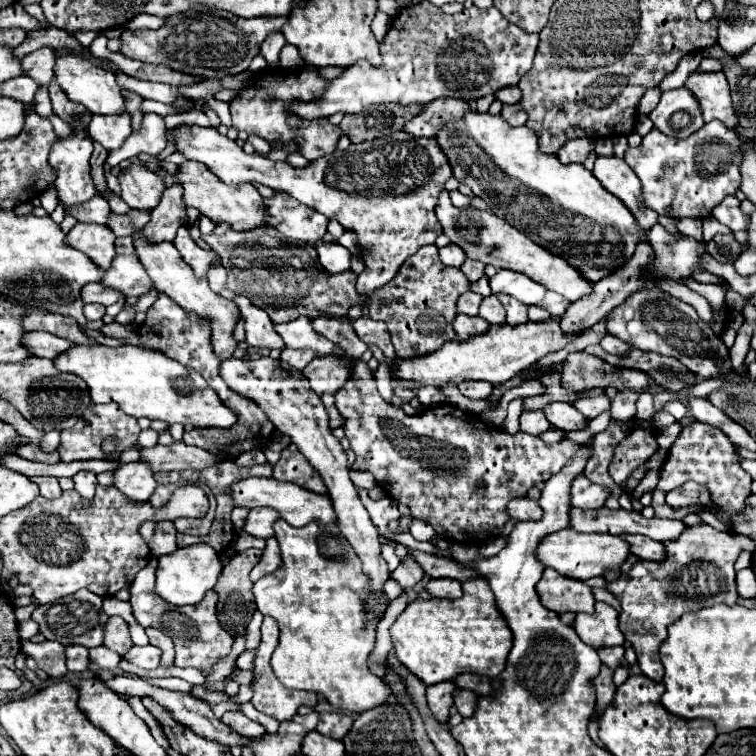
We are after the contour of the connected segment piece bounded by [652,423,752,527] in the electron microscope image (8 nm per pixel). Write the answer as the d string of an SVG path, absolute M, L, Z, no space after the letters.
M690 423L684 427L682 435L674 443L674 447L668 451L666 463L660 469L660 481L658 487L652 491L652 507L656 517L662 519L682 520L688 514L694 513L696 507L685 507L678 510L664 508L664 497L672 487L680 487L686 481L698 481L700 485L708 487L712 493L714 503L720 505L720 511L712 511L724 525L730 525L730 517L744 509L744 499L750 495L750 483L752 477L738 465L734 455L734 445L728 441L728 437L706 423Z

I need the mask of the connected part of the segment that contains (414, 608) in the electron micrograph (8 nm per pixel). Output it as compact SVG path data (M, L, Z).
M482 575L472 577L472 581L462 583L464 595L460 599L416 599L412 601L404 613L390 627L390 635L394 641L394 653L398 661L414 673L424 685L434 685L440 681L448 681L458 673L476 673L494 679L506 667L506 657L512 647L512 631L500 611L496 609L496 601L492 601L492 589Z

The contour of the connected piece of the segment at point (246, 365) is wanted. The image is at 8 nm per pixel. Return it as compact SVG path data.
M230 357L228 361L220 363L220 377L226 381L226 385L234 393L254 401L266 413L266 417L274 423L274 427L280 433L288 435L292 439L292 443L306 455L306 459L312 463L312 467L320 473L324 485L330 491L330 499L332 499L334 511L338 515L340 533L354 547L356 555L362 561L364 575L368 575L372 581L372 597L368 597L368 619L372 619L372 617L382 619L384 611L388 607L388 599L382 593L382 587L388 581L390 571L386 567L386 561L382 559L380 533L374 527L366 507L362 505L362 501L358 497L358 489L354 487L354 483L348 477L346 453L340 447L338 439L330 433L328 413L326 413L320 397L308 385L308 379L302 373L294 373L294 375L288 373L288 367L272 357L248 359L248 361Z

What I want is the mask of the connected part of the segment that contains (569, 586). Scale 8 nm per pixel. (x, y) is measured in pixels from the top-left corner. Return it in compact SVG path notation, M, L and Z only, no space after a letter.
M544 569L542 579L536 585L540 601L546 609L556 613L592 613L594 611L594 595L590 587L582 581L562 577L554 569Z

